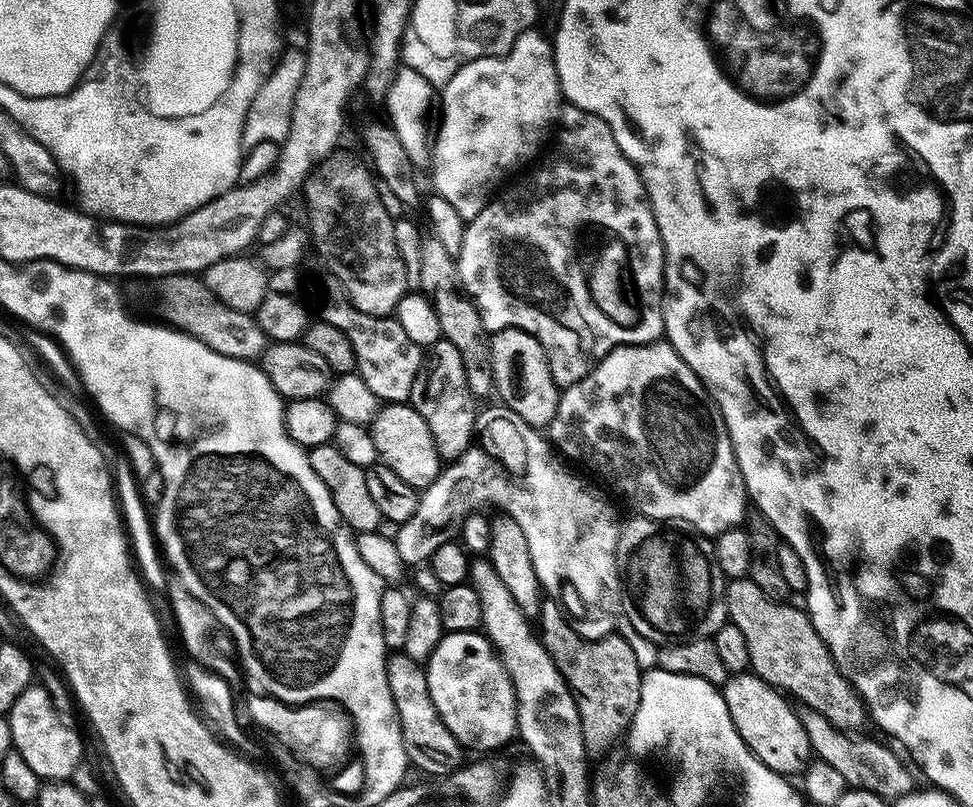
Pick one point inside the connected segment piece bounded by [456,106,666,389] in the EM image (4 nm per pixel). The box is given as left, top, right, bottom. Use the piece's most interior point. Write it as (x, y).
(527, 261)

